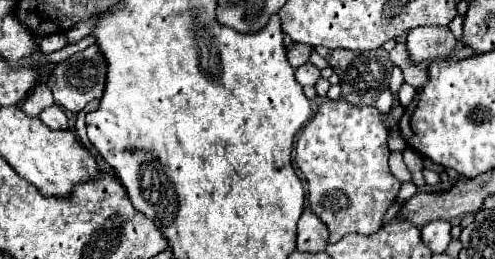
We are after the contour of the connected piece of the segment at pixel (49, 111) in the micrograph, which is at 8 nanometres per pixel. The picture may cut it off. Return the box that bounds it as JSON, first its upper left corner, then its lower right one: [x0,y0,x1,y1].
[39,104,67,130]

